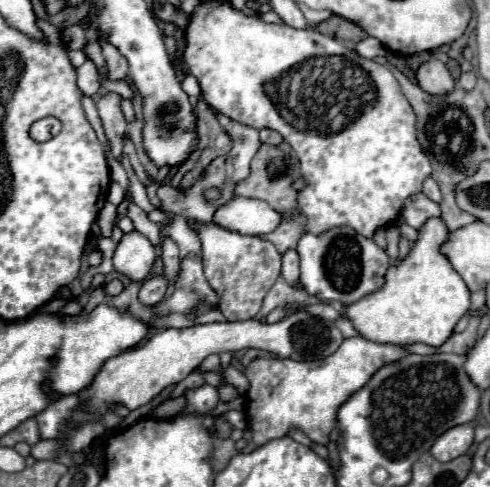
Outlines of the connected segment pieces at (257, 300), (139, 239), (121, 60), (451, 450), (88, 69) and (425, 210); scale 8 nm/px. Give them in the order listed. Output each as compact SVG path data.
M193 220L189 224L199 234L205 278L219 296L219 310L223 312L223 316L227 316L227 320L231 322L255 318L265 294L281 274L281 254L269 240L259 236L241 236L219 226L197 224Z
M137 230L123 234L113 256L113 264L119 274L125 274L135 282L145 282L151 274L153 262L155 246L149 242L147 236Z
M99 34L101 38L101 48L103 48L103 56L107 60L107 68L109 68L109 78L111 80L121 80L127 76L127 60L125 56L105 40L105 34Z
M461 424L445 434L441 434L435 444L431 446L431 454L439 462L449 462L461 454L467 452L467 448L473 444L473 424Z
M85 60L85 64L81 64L77 68L77 86L81 88L81 92L85 96L93 96L99 92L99 88L101 88L99 74L97 74L97 68L91 60Z
M423 192L411 196L405 200L403 204L403 210L401 210L401 216L403 220L413 226L413 228L419 228L423 226L423 222L431 216L439 216L439 204L429 200Z

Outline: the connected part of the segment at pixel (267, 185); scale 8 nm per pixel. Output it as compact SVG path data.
M261 144L261 148L251 160L251 174L235 184L235 194L265 200L279 214L295 214L299 210L297 210L297 190L293 188L293 178L289 176L269 178L267 174L267 164L277 156L283 156L279 148Z

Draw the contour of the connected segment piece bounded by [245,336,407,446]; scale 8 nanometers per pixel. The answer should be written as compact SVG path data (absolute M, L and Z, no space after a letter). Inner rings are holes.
M363 336L343 340L343 344L323 360L295 362L289 358L253 360L247 366L247 378L251 382L247 398L247 414L257 446L269 440L283 438L289 428L301 428L313 442L327 444L329 434L337 424L337 410L347 402L351 394L361 390L371 376L385 364L397 362L407 356L403 346L369 342Z

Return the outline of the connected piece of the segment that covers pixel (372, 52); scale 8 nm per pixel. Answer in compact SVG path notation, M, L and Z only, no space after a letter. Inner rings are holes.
M365 38L353 44L353 50L361 54L363 58L375 58L375 56L385 56L385 48L377 42L377 38Z

